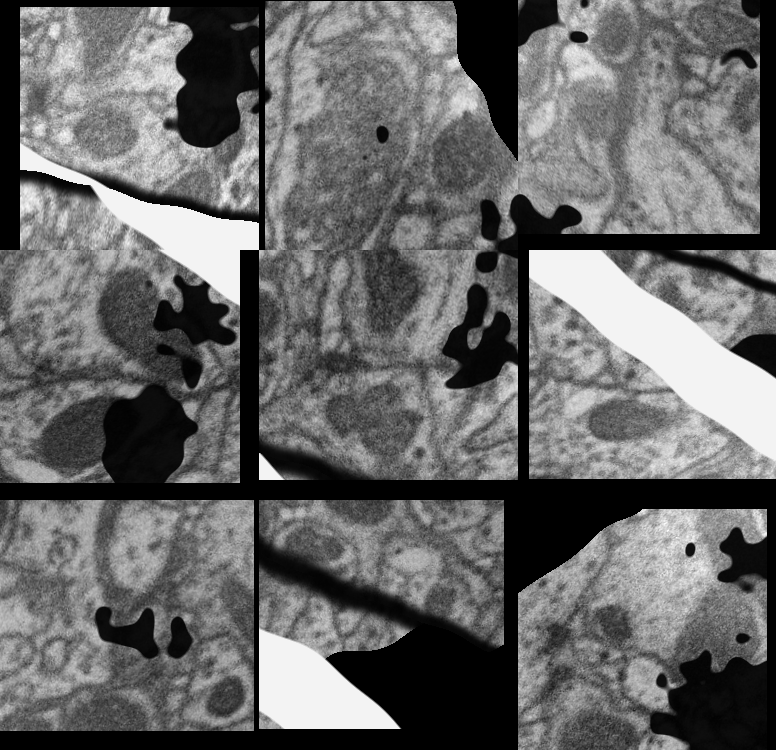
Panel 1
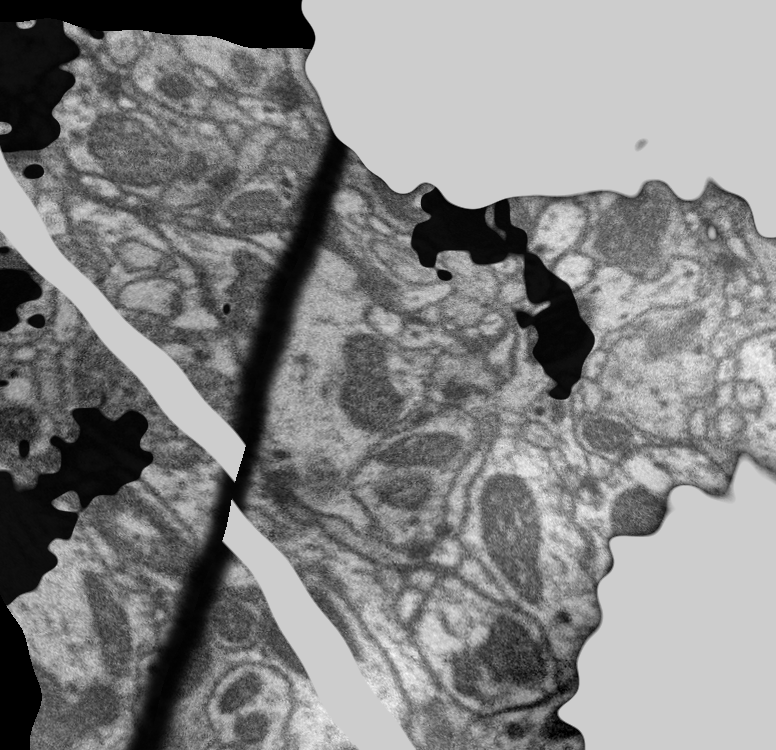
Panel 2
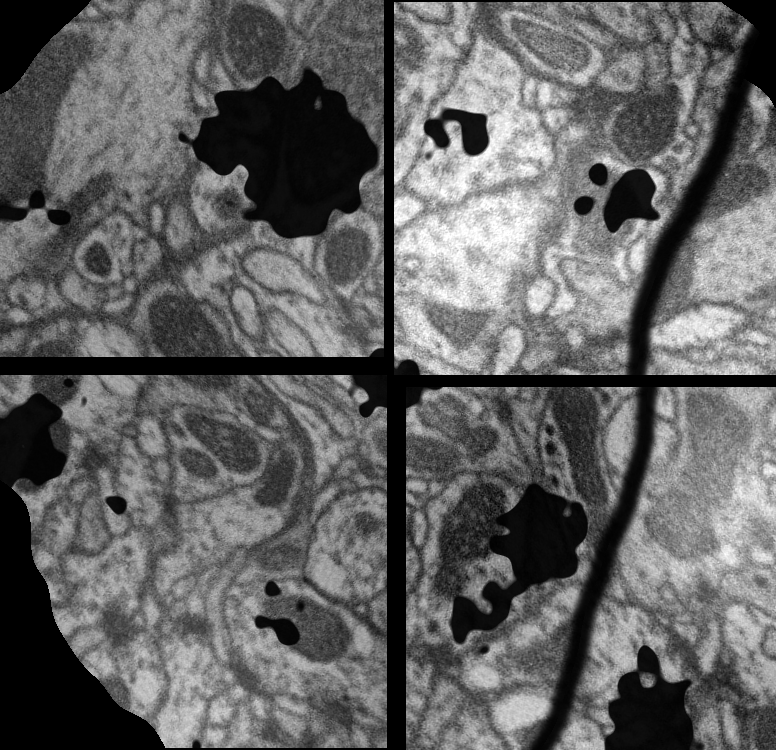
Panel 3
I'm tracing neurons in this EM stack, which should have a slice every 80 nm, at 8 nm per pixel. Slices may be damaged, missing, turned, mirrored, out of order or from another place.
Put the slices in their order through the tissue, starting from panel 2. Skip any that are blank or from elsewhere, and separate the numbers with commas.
2, 1, 3

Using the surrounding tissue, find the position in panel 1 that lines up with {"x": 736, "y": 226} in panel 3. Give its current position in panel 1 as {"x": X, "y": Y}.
{"x": 689, "y": 577}

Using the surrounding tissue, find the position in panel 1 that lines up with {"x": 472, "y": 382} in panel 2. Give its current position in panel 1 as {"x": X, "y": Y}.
{"x": 294, "y": 330}

